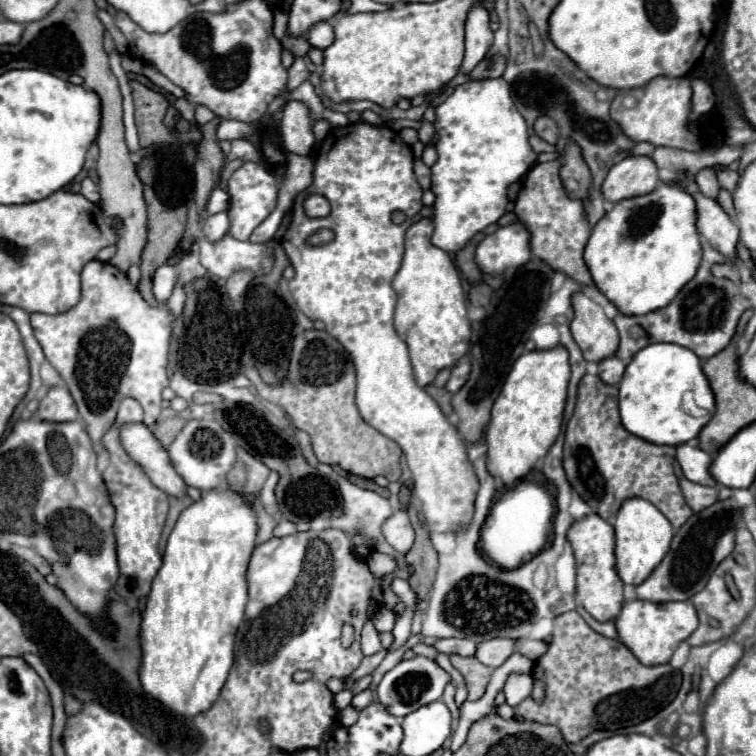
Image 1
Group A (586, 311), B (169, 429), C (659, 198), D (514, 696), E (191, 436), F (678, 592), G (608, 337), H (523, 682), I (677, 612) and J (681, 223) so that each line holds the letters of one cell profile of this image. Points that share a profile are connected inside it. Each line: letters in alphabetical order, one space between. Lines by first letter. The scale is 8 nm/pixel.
A G
B
C J
D H
E
F
I

